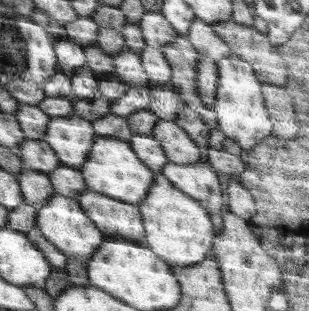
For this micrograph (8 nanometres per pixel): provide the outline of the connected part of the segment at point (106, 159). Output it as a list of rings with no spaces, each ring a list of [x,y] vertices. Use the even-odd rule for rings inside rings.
[[[97,137],[94,144],[89,159],[78,168],[84,176],[86,189],[131,204],[144,200],[156,183],[156,174],[138,157],[131,144],[126,140],[104,137]]]

